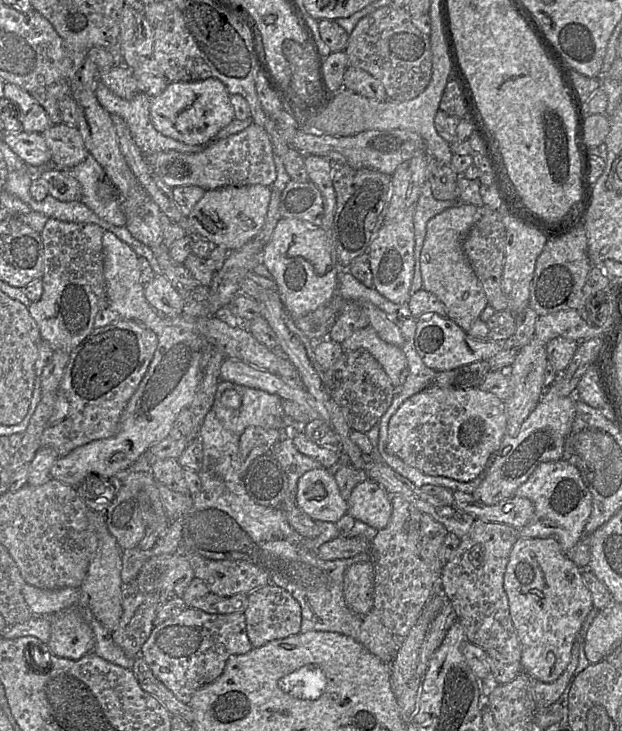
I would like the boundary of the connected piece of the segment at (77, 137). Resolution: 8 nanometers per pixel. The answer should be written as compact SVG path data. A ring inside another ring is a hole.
M52 125L41 133L51 153L53 164L70 169L82 162L89 154L82 136L74 126Z

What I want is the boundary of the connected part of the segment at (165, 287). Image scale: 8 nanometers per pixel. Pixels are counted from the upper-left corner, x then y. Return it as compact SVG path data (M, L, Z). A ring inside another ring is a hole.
M164 274L156 275L145 286L145 298L150 306L167 318L182 314L183 300Z

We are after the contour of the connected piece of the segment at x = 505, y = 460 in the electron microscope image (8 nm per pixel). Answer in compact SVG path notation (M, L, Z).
M543 394L535 409L522 423L516 436L505 435L501 441L501 446L496 451L496 457L490 466L484 480L479 487L472 493L475 499L485 505L495 505L499 502L511 498L515 495L516 489L522 485L542 462L558 461L562 459L564 443L570 432L575 411L576 396L559 397L551 394Z

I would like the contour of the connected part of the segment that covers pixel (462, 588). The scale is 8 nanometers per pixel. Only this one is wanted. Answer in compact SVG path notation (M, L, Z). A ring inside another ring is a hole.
M475 519L439 577L439 590L452 604L467 640L489 655L491 673L499 684L510 683L523 671L522 646L511 619L509 600L504 589L504 574L512 547L518 538L518 530L509 525Z

